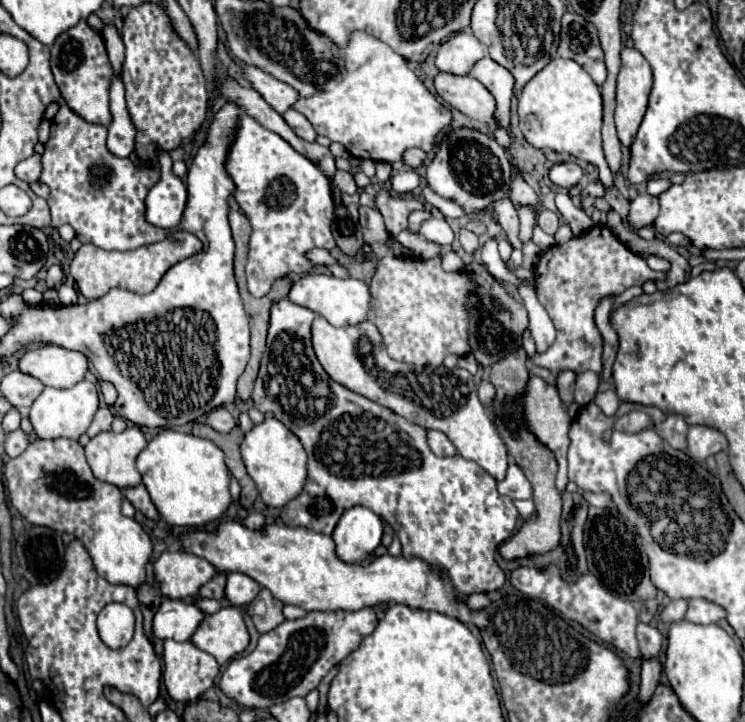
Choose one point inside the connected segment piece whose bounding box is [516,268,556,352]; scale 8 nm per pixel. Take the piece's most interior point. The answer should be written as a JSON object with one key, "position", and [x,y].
{"position":[542,328]}

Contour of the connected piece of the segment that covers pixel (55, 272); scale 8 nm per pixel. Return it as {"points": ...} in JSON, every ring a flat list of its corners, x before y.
{"points":[[52,266,47,269,46,284,49,289,61,284,63,278,63,270,60,266]]}

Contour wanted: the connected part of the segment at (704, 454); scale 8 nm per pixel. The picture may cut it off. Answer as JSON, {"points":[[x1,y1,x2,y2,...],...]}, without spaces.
{"points":[[690,426,686,448,686,454,690,458,704,462,708,456,714,456,722,450,728,450,728,442,722,432,708,426]]}

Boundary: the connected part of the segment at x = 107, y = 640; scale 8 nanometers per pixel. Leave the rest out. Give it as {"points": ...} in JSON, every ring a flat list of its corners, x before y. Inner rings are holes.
{"points":[[112,602,98,614,98,632,106,646,124,648,134,634,134,614,126,604]]}

